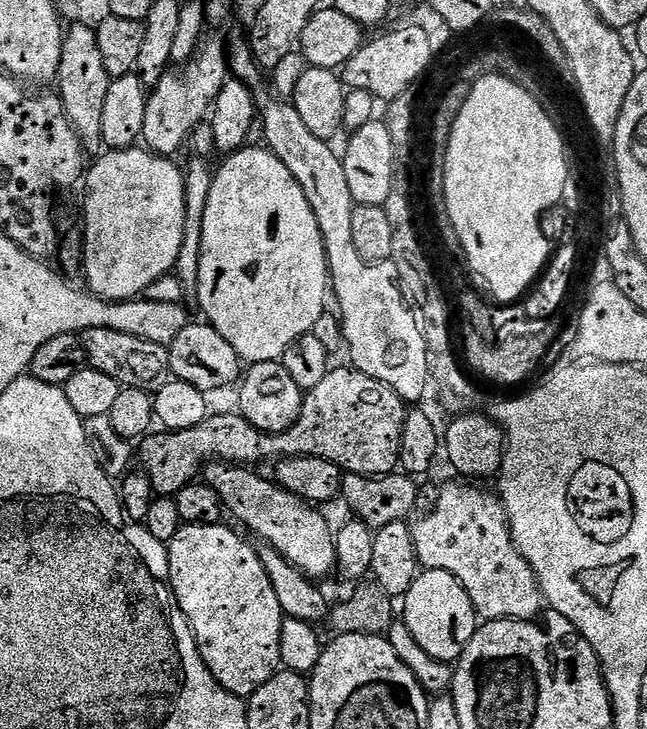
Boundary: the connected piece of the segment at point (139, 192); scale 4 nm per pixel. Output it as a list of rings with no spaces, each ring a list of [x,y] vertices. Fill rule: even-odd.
[[[143,146],[108,150],[86,172],[88,193],[84,196],[84,266],[87,291],[103,300],[135,300],[143,297],[150,282],[169,275],[175,269],[186,230],[185,173],[175,159],[158,156]]]

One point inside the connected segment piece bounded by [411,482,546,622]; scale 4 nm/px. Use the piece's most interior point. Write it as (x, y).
(468, 535)

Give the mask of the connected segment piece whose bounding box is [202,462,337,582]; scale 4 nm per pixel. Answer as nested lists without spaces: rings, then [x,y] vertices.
[[[212,462],[203,469],[203,483],[216,491],[218,498],[224,503],[227,515],[233,516],[236,520],[241,520],[250,531],[253,532],[263,543],[270,545],[289,560],[299,572],[311,578],[313,581],[320,582],[323,576],[333,575],[336,565],[336,537],[334,528],[328,525],[328,520],[323,516],[321,509],[317,505],[310,504],[280,487],[275,479],[259,476],[256,470],[248,466],[239,464],[226,464],[223,462]]]

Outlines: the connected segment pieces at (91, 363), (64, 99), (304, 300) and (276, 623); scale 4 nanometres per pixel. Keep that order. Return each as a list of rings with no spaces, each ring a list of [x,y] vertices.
[[[87,328],[80,336],[80,341],[86,350],[87,367],[102,370],[102,374],[110,374],[110,378],[114,378],[121,389],[137,388],[154,394],[174,378],[166,344],[146,342],[146,338],[134,338],[134,334],[121,334],[119,330],[101,328]]]
[[[73,23],[64,37],[62,62],[58,66],[55,83],[60,84],[58,95],[62,106],[89,153],[99,153],[102,148],[102,113],[112,81],[113,77],[106,70],[106,62],[102,62],[102,50],[98,50],[96,30]]]
[[[245,146],[239,152],[225,155],[221,160],[224,161],[221,162],[220,168],[218,164],[212,177],[210,198],[206,198],[206,211],[204,211],[202,218],[202,254],[198,266],[198,286],[194,293],[194,299],[200,303],[200,308],[204,311],[203,319],[211,324],[214,330],[218,330],[218,334],[222,334],[222,338],[226,338],[226,342],[230,342],[230,346],[234,346],[234,350],[240,355],[241,361],[254,365],[258,362],[280,360],[284,351],[293,342],[311,333],[314,322],[318,322],[318,318],[322,318],[322,314],[326,311],[324,299],[327,296],[329,299],[330,296],[330,277],[328,275],[326,250],[322,242],[322,230],[316,227],[314,210],[310,206],[302,186],[298,186],[294,174],[290,174],[290,170],[286,166],[282,166],[279,158],[268,151],[267,147]]]
[[[221,522],[219,524],[184,524],[180,527],[178,534],[174,534],[174,538],[167,541],[168,561],[170,562],[170,582],[172,583],[172,595],[175,596],[178,606],[182,610],[182,614],[188,620],[189,626],[192,627],[192,633],[196,639],[196,645],[200,651],[202,662],[206,662],[210,674],[214,674],[216,681],[227,692],[241,698],[247,698],[253,696],[262,686],[266,686],[266,682],[270,682],[270,678],[274,678],[276,673],[281,671],[282,626],[286,617],[282,606],[278,604],[278,597],[274,594],[270,577],[266,574],[265,567],[262,566],[257,549],[252,544],[251,546],[248,545],[234,529],[227,528],[226,525],[227,523]]]

